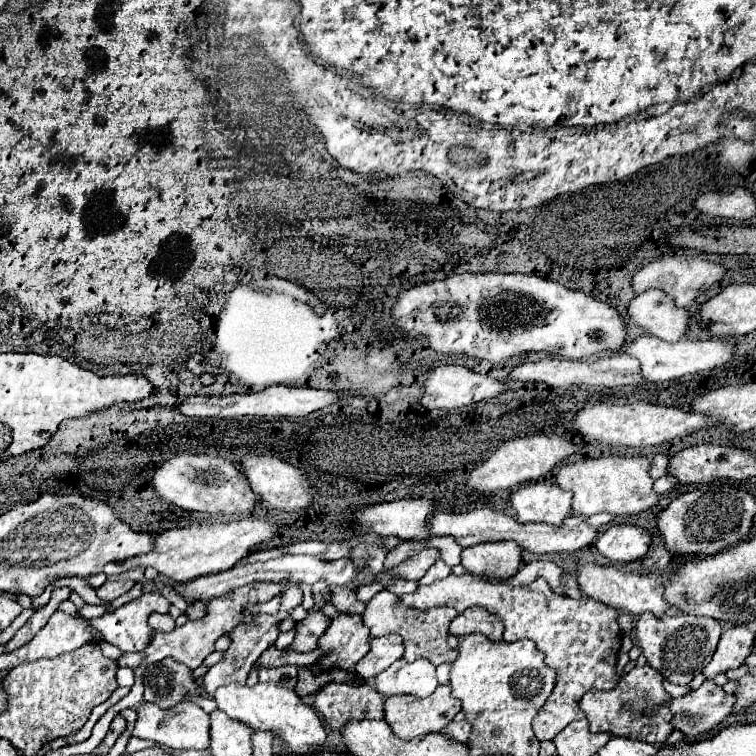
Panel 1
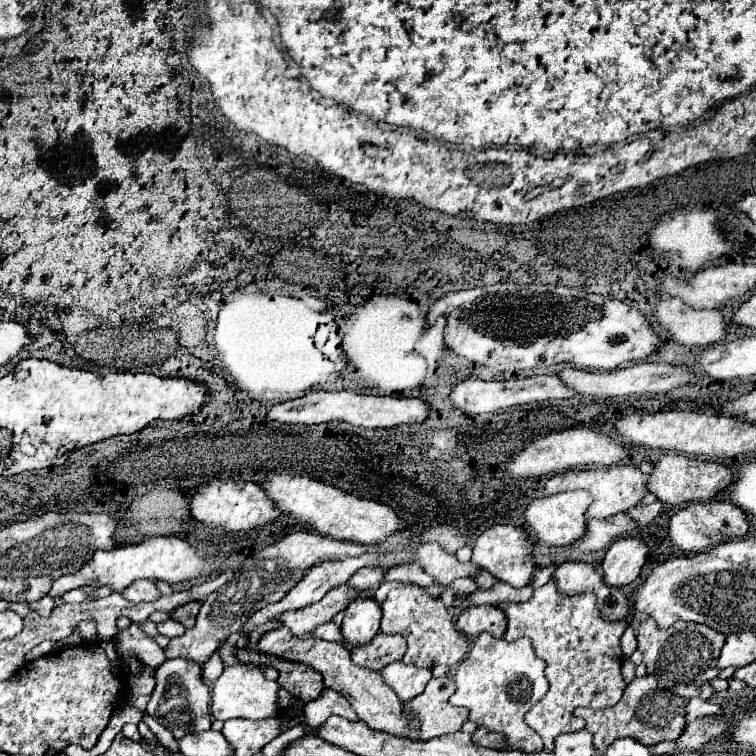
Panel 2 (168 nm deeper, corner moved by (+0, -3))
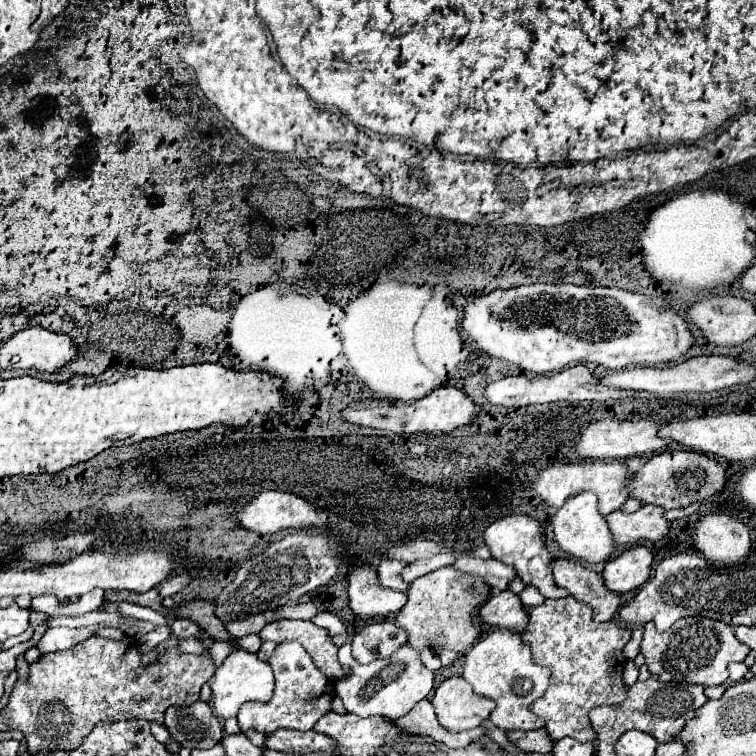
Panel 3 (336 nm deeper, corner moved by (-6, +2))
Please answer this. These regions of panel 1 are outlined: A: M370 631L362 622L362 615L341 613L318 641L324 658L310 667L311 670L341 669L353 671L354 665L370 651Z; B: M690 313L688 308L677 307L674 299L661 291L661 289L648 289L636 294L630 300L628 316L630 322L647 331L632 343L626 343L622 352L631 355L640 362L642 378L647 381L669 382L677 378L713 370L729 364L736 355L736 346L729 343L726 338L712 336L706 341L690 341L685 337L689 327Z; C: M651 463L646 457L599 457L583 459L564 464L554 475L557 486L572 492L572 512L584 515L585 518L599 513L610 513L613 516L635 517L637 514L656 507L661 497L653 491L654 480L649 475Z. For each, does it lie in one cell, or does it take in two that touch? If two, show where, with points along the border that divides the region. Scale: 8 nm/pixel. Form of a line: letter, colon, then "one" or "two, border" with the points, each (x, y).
A: one
B: two, border (647, 333), (668, 341), (675, 341), (684, 337)
C: one

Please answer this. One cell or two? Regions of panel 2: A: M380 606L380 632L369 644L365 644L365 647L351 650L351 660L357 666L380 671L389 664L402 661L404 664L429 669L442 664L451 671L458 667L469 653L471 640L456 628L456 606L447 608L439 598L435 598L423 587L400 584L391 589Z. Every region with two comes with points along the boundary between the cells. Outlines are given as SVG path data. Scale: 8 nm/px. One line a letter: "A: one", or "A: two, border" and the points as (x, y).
A: two, border (380, 632), (385, 634), (396, 632), (404, 639), (406, 648), (401, 658), (402, 660)

